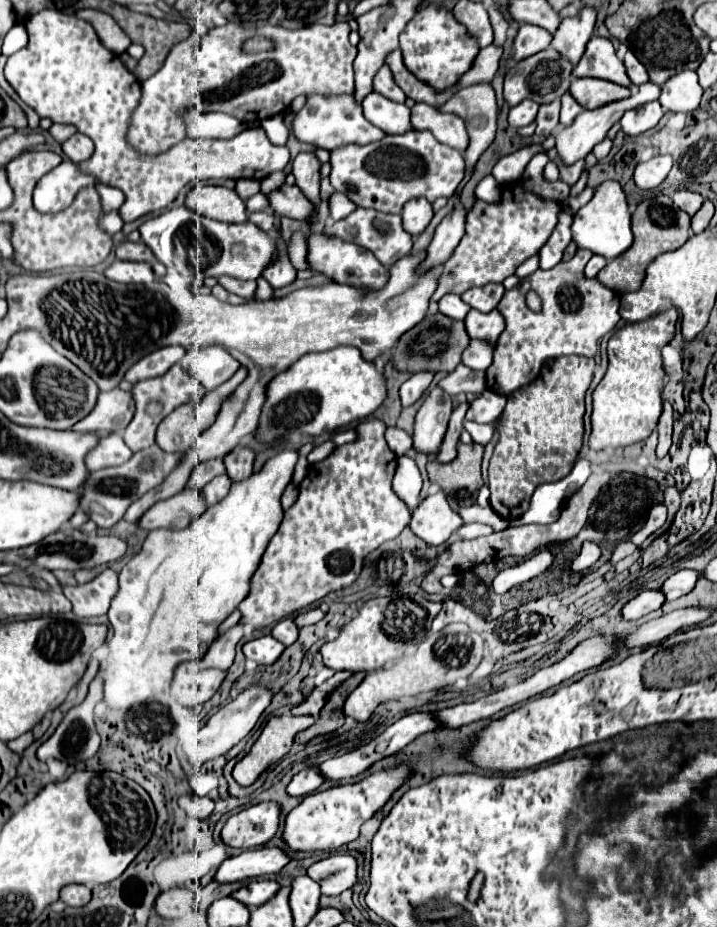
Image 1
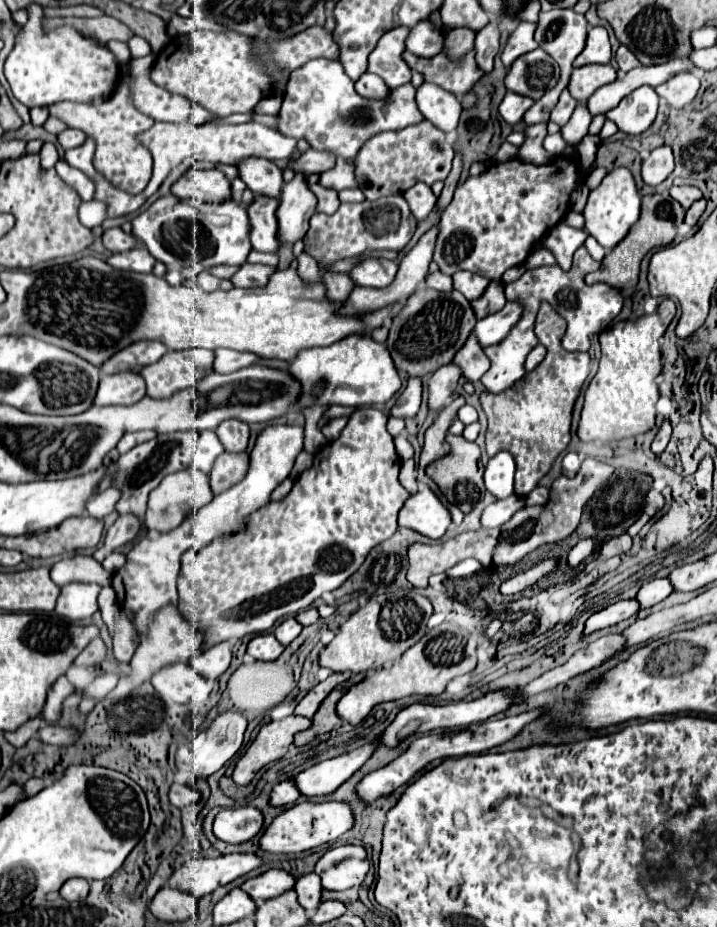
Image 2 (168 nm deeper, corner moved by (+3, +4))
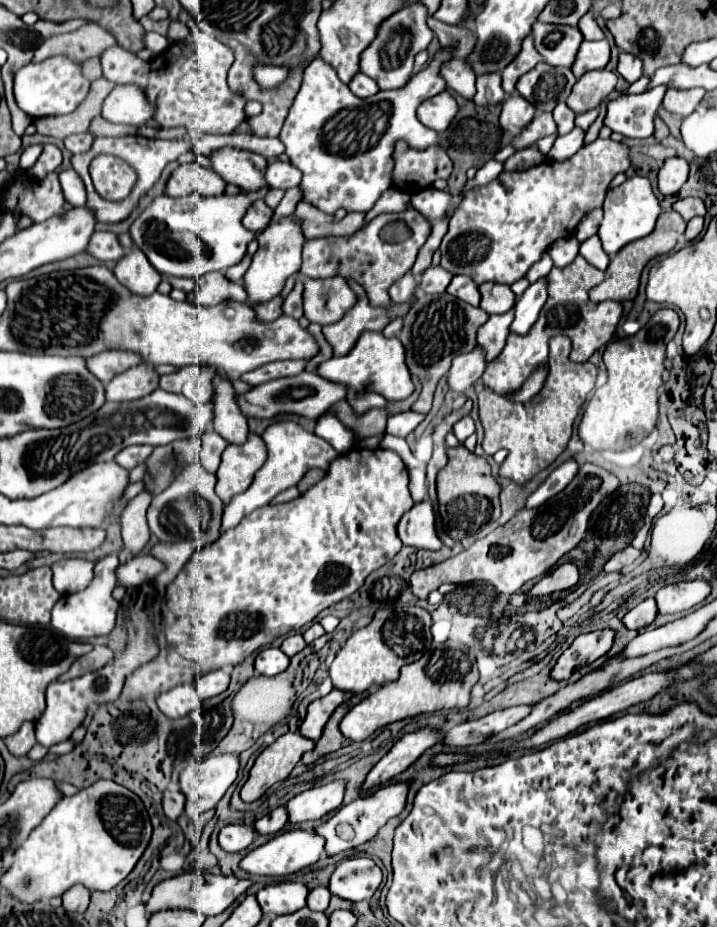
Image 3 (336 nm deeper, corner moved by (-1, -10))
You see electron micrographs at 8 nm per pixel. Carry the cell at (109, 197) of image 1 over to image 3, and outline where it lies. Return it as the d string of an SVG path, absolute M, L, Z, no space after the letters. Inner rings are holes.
M74 169L60 171L60 185L62 185L64 199L66 199L72 207L82 207L82 205L86 205L84 183L82 183L82 179L78 177L78 173L76 173Z

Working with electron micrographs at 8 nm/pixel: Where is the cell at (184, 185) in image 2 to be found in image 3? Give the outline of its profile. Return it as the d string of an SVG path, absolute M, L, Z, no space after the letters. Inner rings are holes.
M182 163L170 175L166 183L166 193L172 197L182 197L192 191L200 195L222 195L226 181L212 169L200 163Z

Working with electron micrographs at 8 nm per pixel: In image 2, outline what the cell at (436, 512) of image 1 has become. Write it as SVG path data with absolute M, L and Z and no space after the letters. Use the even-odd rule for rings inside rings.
M422 487L416 495L412 495L406 501L398 517L398 523L400 527L418 531L430 539L440 539L450 527L452 519L448 509L434 495L434 491L428 487Z

